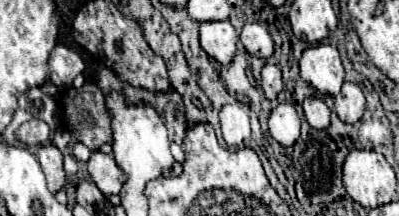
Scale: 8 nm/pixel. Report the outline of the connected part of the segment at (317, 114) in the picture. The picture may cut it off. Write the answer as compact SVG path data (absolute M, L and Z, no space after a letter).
M317 96L305 98L303 110L305 110L305 118L307 118L311 128L321 130L321 128L329 126L329 114L331 114L331 110L327 108L327 104L321 98L317 98Z

